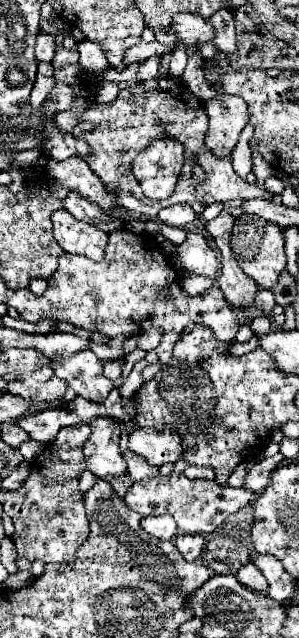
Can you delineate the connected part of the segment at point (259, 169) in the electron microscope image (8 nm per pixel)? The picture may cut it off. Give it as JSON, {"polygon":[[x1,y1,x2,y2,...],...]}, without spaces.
{"polygon":[[253,152,251,156,253,156,253,172,255,172,259,184,263,184,263,180,265,180,267,176,273,176,273,174,275,174,275,168,269,166,269,162,267,162,259,152]]}

